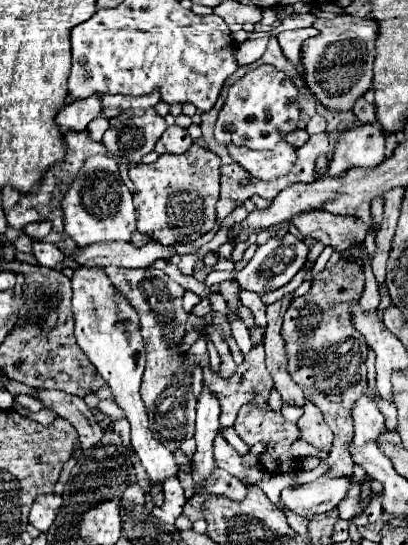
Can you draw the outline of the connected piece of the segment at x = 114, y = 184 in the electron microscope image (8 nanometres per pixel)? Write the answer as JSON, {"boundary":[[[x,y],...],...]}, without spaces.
{"boundary":[[[92,155],[86,159],[84,167],[78,171],[62,199],[62,211],[64,229],[78,243],[78,247],[88,247],[98,241],[130,241],[130,235],[136,231],[136,209],[132,203],[132,193],[120,179],[118,163],[108,155]]]}

